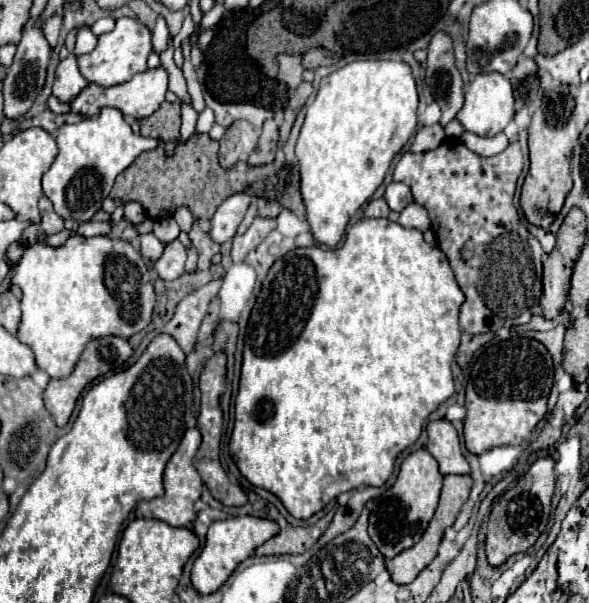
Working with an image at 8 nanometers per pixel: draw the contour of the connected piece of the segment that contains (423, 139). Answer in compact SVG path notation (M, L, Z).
M435 124L435 126L423 126L417 134L415 140L411 144L411 152L427 152L437 148L441 142L445 140L445 132L443 126Z

